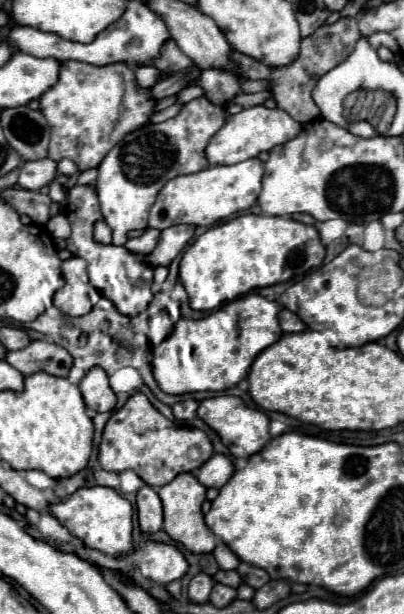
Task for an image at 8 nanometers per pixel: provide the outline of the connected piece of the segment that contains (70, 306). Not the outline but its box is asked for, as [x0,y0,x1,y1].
[53,257,103,317]

